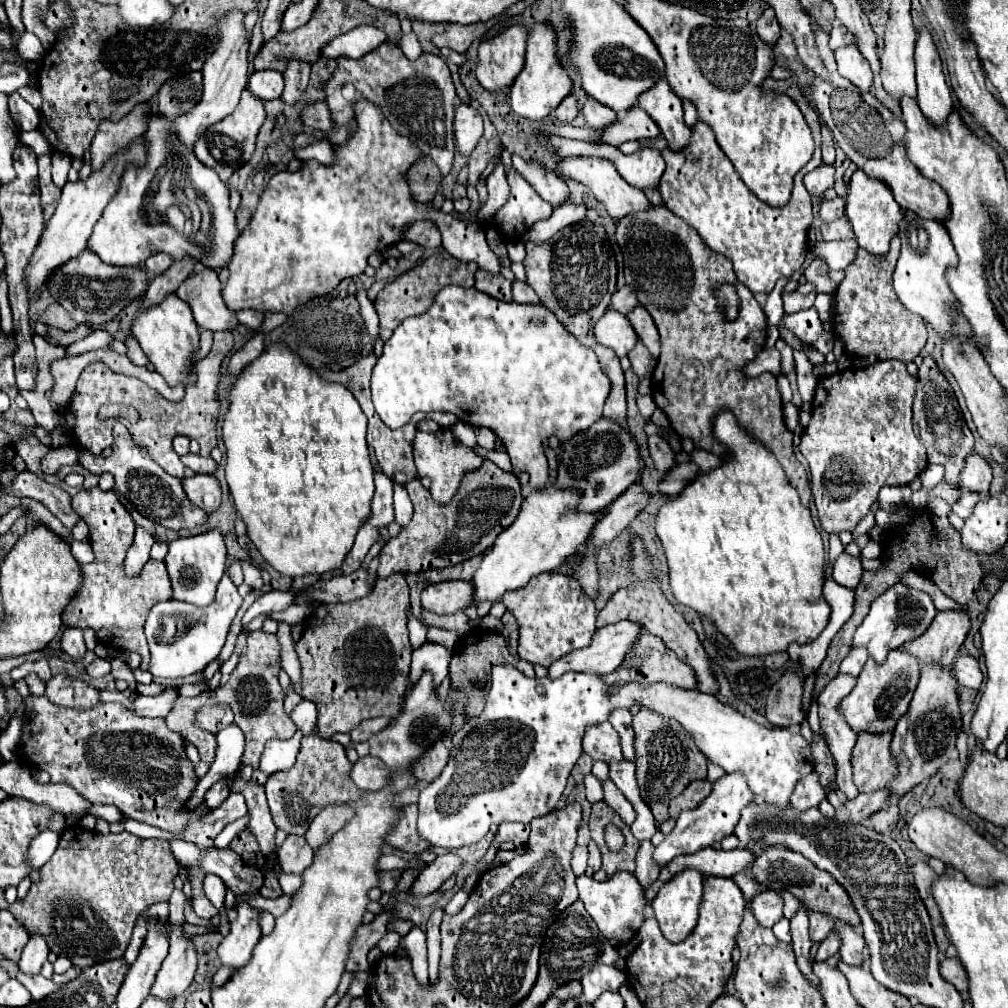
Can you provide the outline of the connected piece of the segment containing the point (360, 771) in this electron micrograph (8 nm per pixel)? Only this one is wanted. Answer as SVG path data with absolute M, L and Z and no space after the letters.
M362 757L354 769L352 769L352 779L358 787L362 787L364 791L380 791L382 787L386 787L386 779L390 779L390 771L386 771L386 767L382 767L382 761L376 757Z

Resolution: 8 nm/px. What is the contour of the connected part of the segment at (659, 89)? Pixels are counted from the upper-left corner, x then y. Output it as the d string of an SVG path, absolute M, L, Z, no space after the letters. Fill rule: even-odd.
M660 79L652 89L638 97L638 107L642 107L662 129L662 137L674 151L686 149L690 143L690 127L682 119L682 101L674 95L666 79Z

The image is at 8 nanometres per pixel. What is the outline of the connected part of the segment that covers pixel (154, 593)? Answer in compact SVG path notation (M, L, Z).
M98 487L85 489L72 498L72 507L90 527L90 545L94 549L96 561L84 565L84 587L62 613L62 623L66 627L94 629L98 643L102 643L108 649L140 653L142 660L139 668L146 669L148 667L148 643L144 637L146 615L154 603L172 599L172 587L166 565L164 561L150 559L138 575L134 577L126 575L124 557L134 539L136 525L114 491L102 491Z

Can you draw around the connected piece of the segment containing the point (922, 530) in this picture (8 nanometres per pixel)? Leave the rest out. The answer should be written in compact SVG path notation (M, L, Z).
M920 509L920 511L912 511L910 515L910 523L900 525L898 531L890 531L888 529L882 533L882 537L890 537L890 539L882 539L880 547L882 547L882 567L878 571L864 571L860 585L856 587L854 593L854 613L852 617L842 625L842 629L836 633L836 637L832 639L830 647L828 647L828 655L824 659L824 663L820 665L820 669L816 671L816 681L814 681L814 697L818 697L822 693L822 689L836 677L838 667L842 663L842 659L850 653L850 643L854 637L854 631L858 629L858 625L862 623L862 619L868 615L870 603L882 595L888 587L896 585L904 573L908 571L922 571L924 577L928 577L946 597L950 597L952 601L966 605L968 601L974 599L974 591L980 585L982 579L982 565L978 561L976 555L970 555L970 551L966 551L966 547L962 547L960 541L960 531L956 531L948 517L938 517L928 509Z

